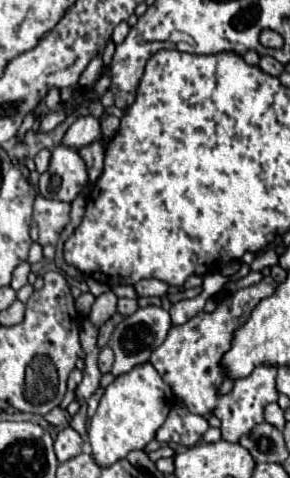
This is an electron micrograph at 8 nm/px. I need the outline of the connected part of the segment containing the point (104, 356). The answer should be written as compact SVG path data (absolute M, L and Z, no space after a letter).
M105 346L101 352L99 352L99 370L105 374L105 372L111 372L111 366L113 366L113 350L109 346Z

